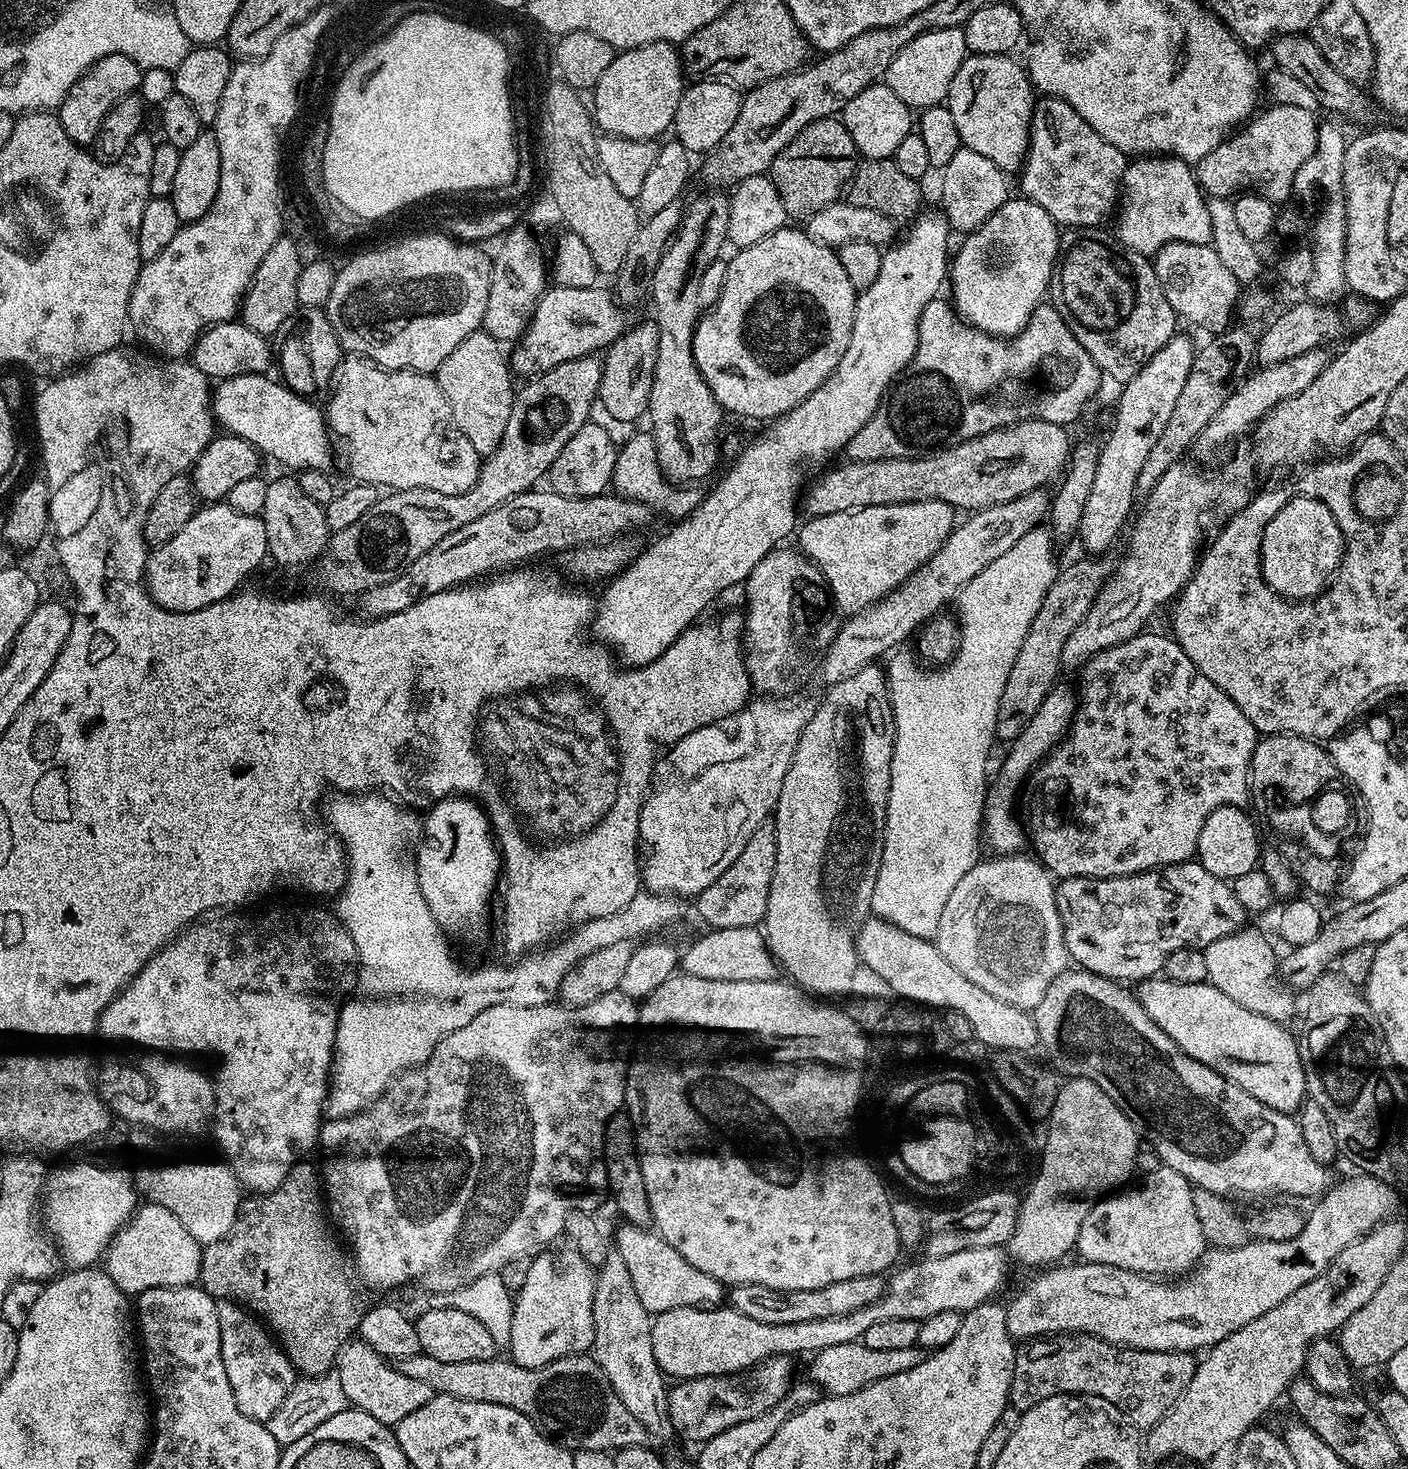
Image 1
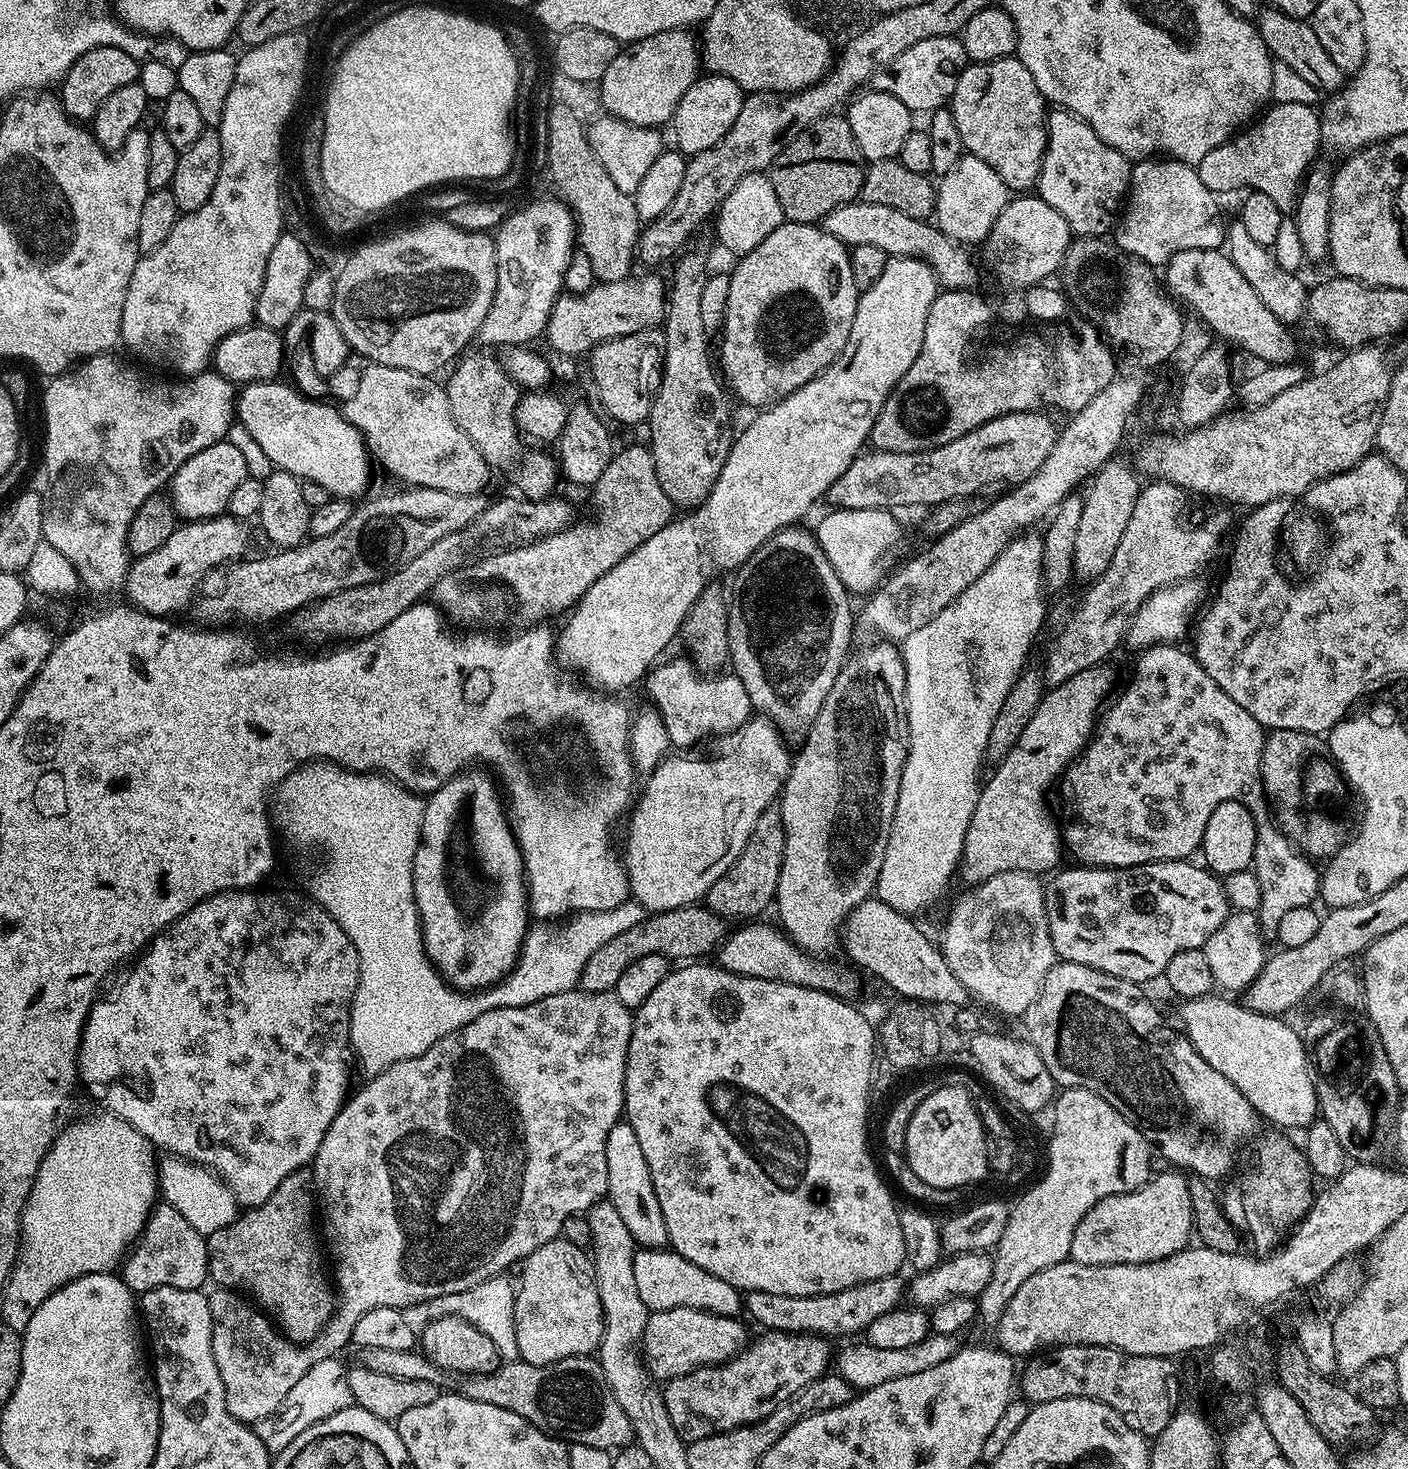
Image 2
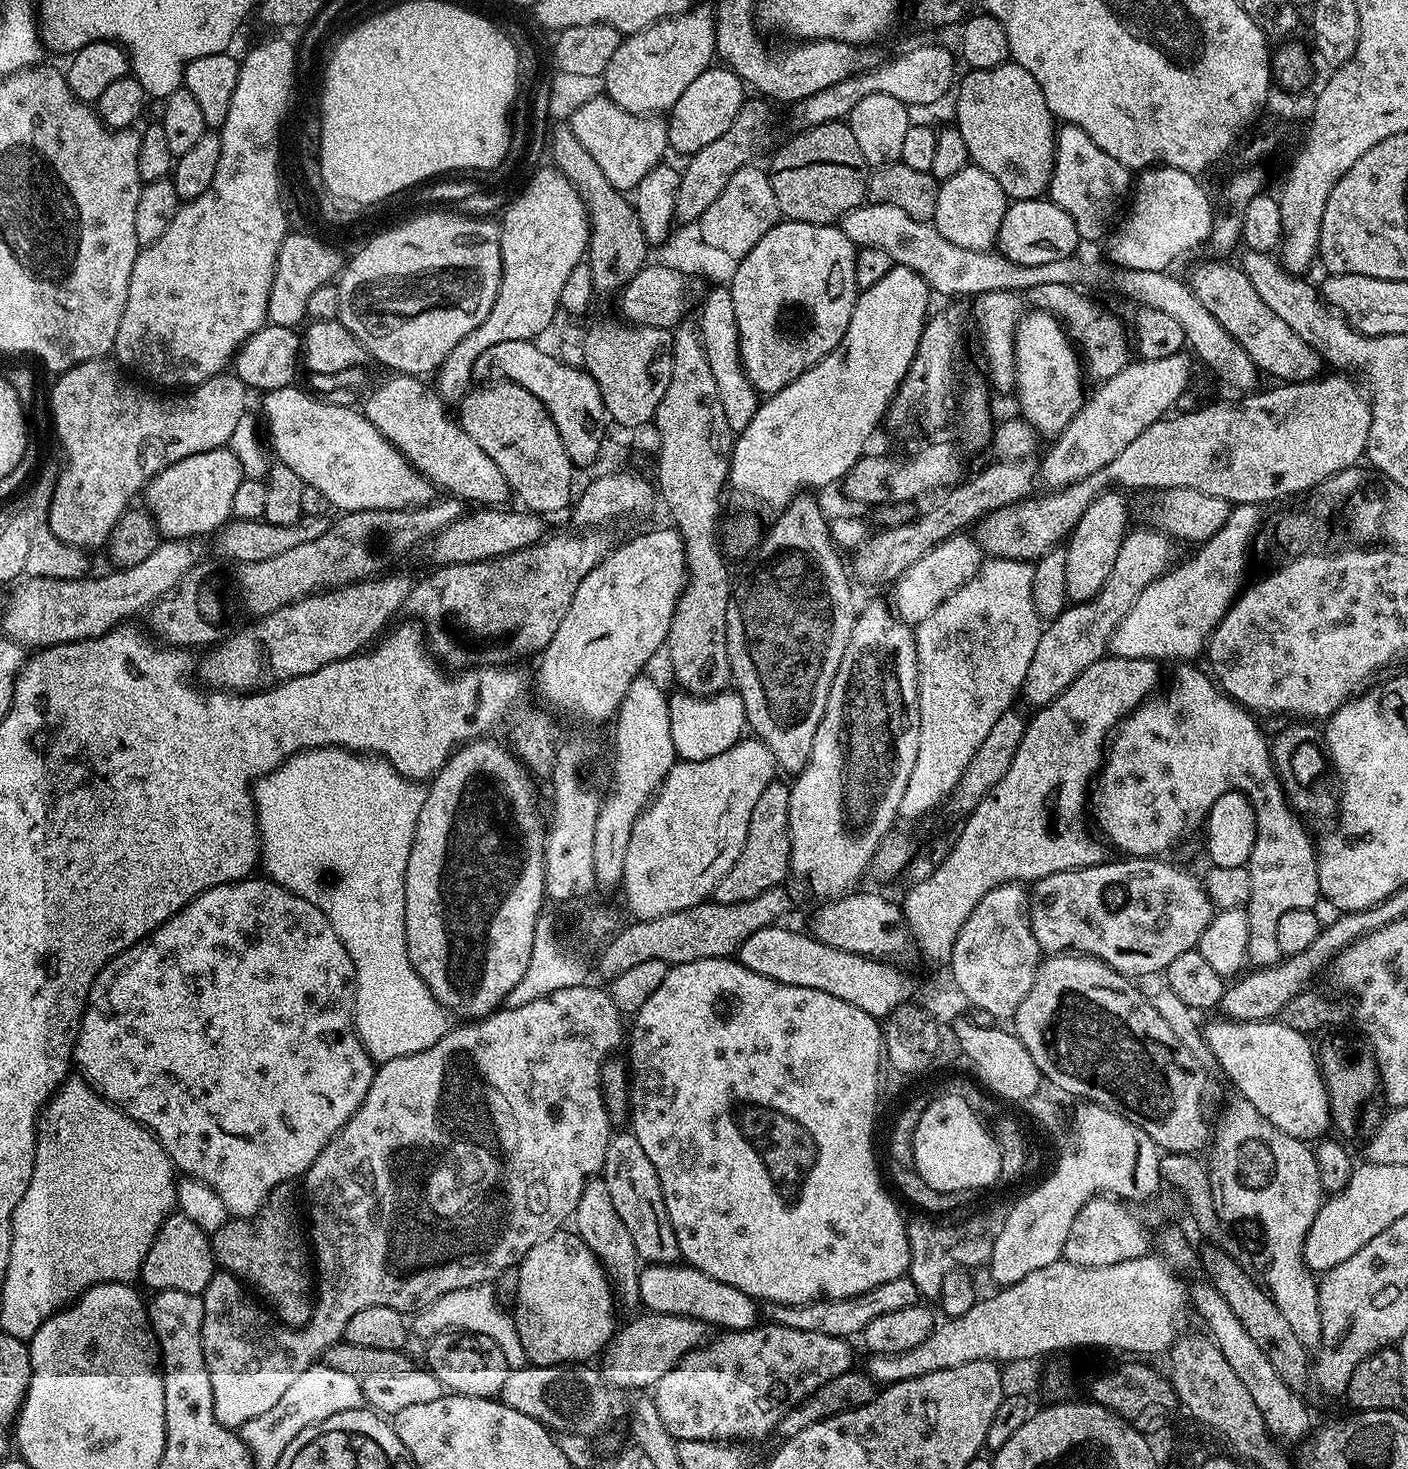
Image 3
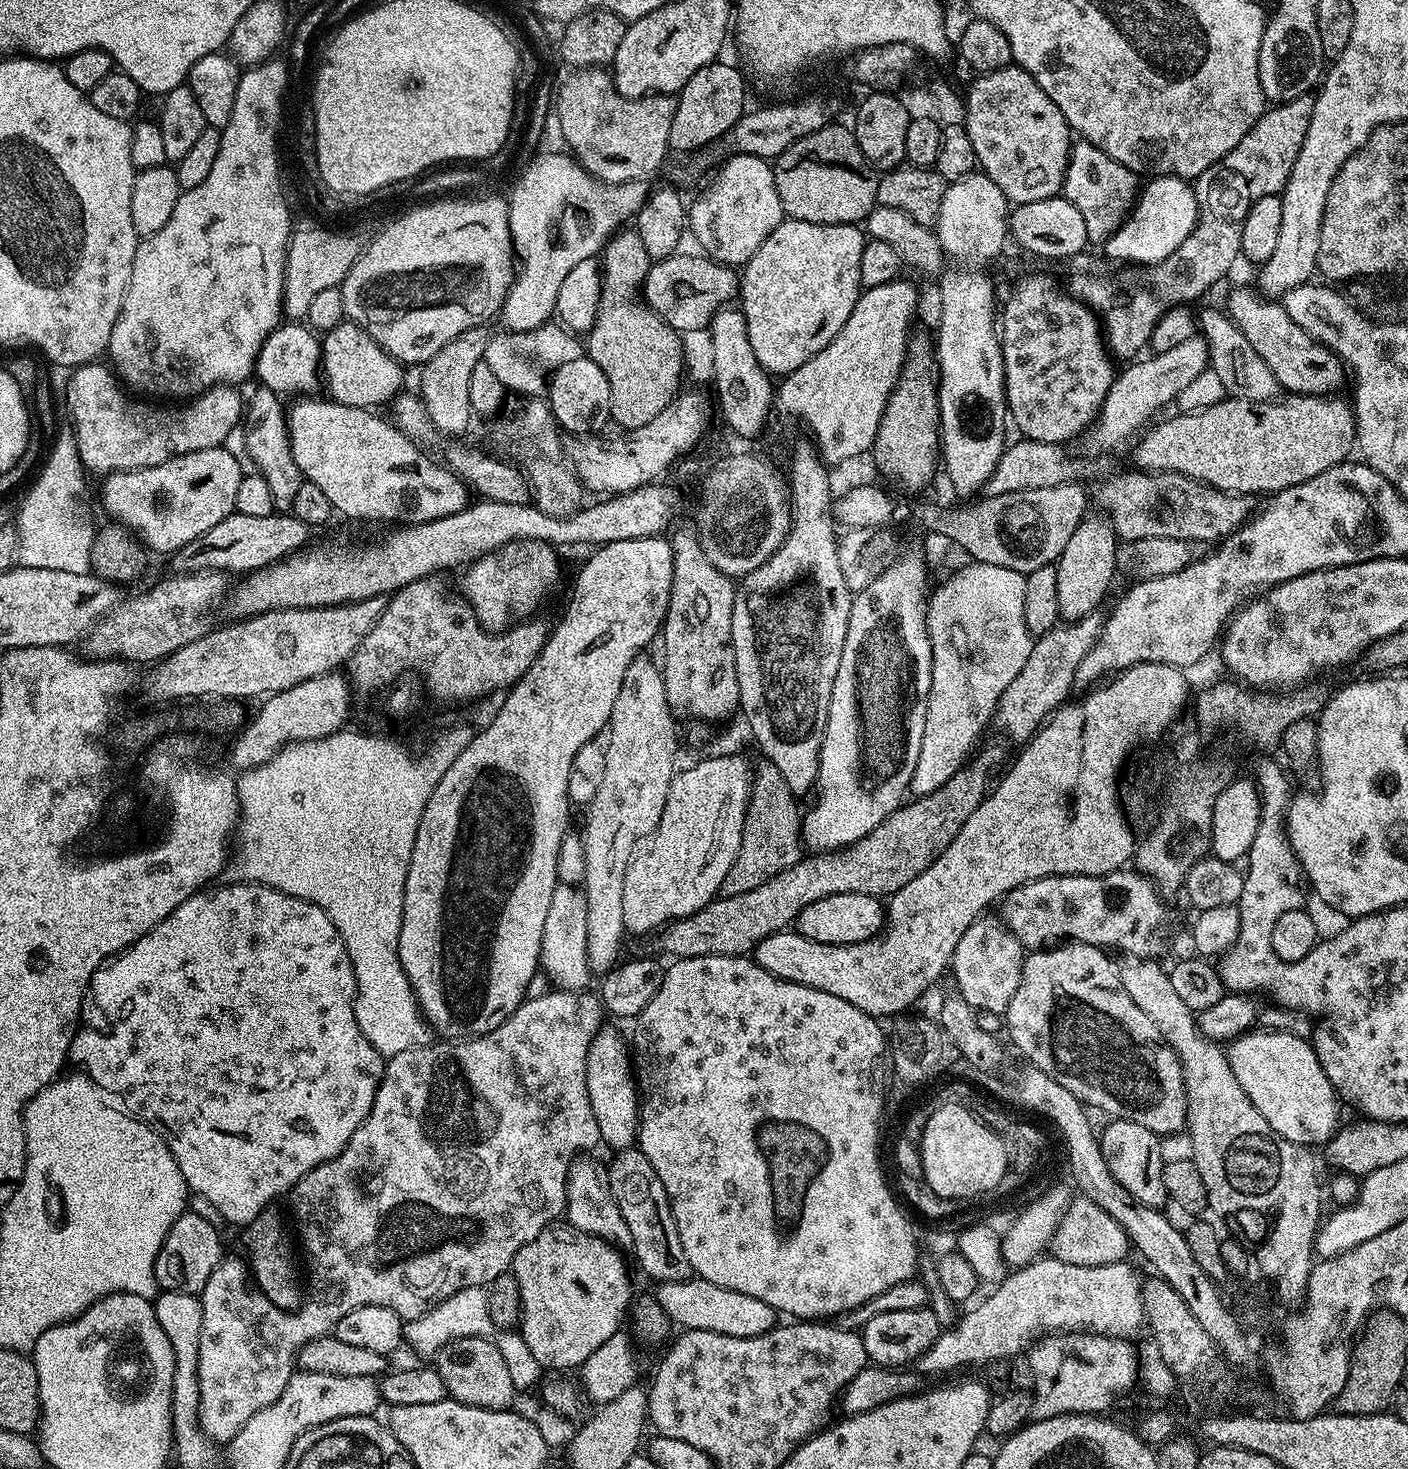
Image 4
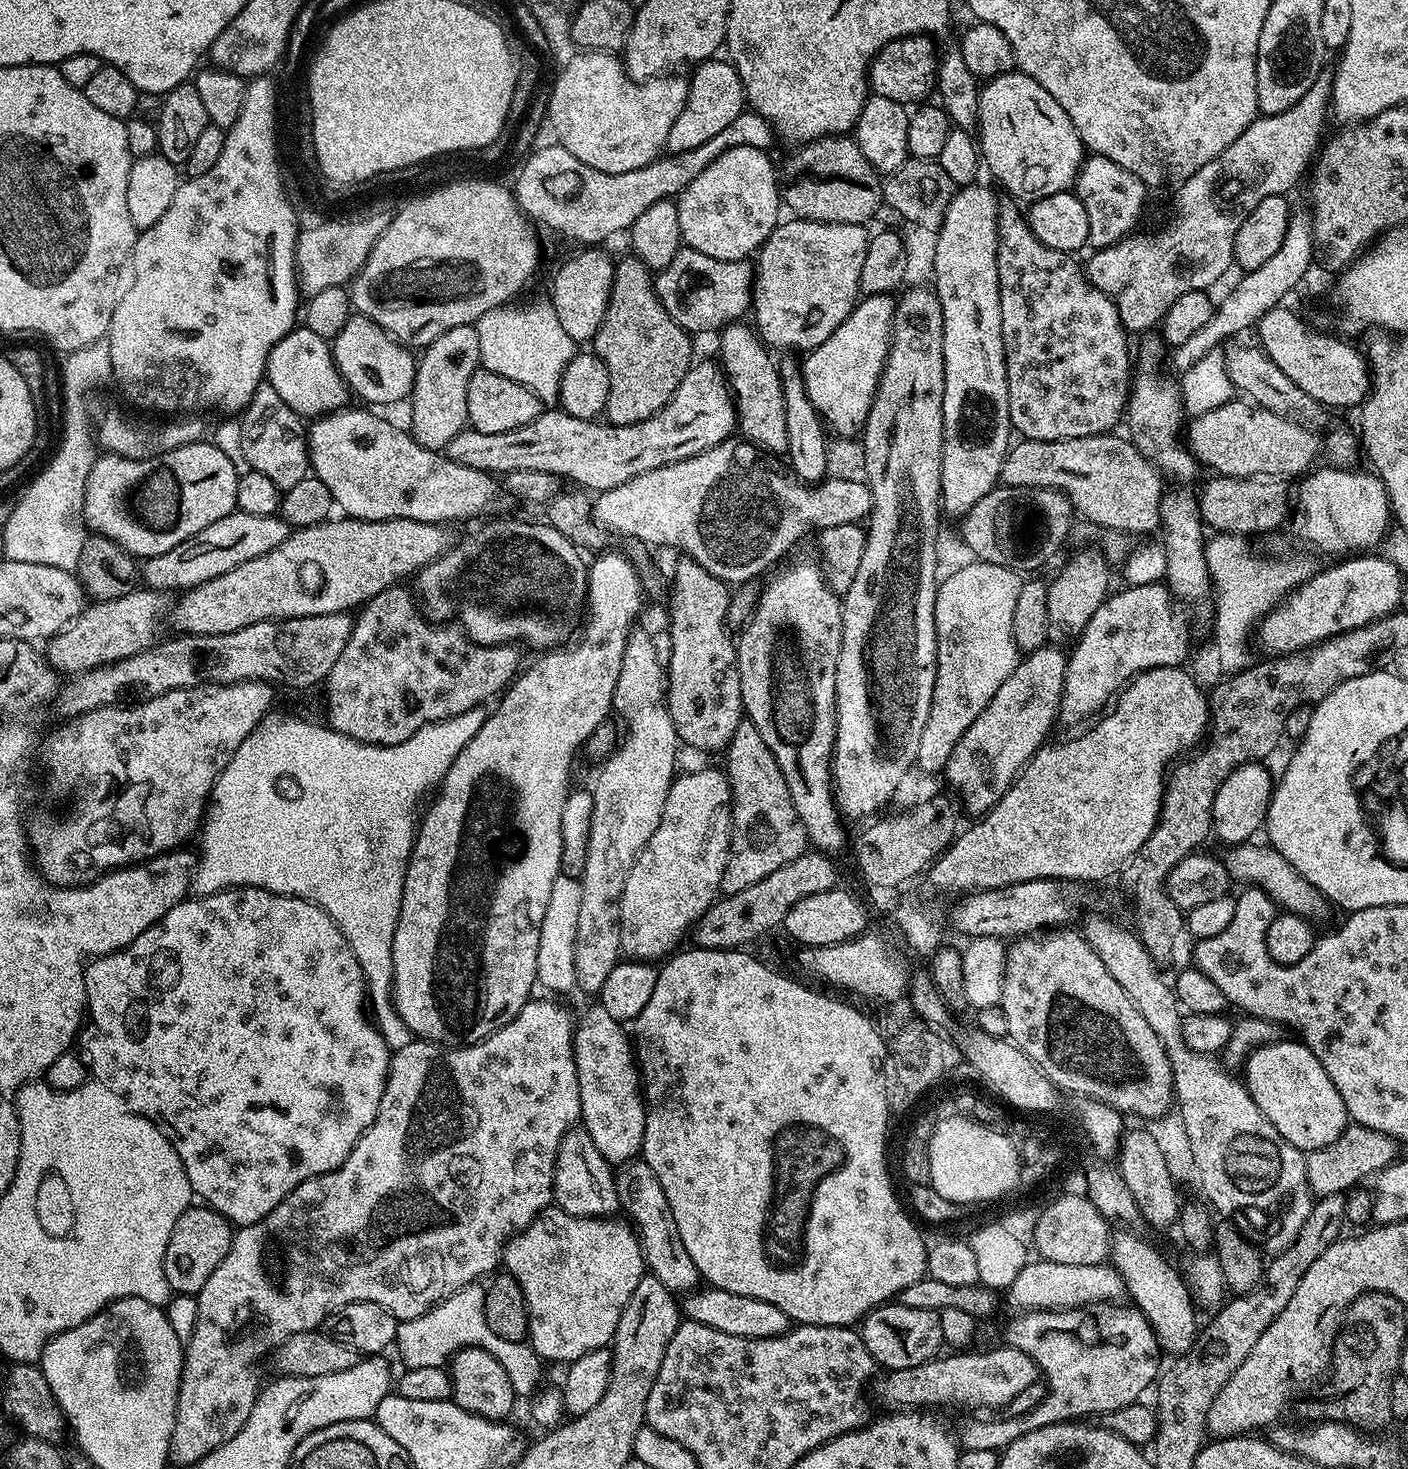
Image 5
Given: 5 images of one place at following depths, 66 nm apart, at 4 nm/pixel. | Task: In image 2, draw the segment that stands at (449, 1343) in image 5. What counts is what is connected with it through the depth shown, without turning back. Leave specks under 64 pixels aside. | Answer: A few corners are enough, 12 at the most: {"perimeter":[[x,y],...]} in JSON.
{"perimeter":[[507,1275],[442,1294],[421,1321],[457,1316],[478,1326],[501,1361],[520,1360],[517,1289]]}

